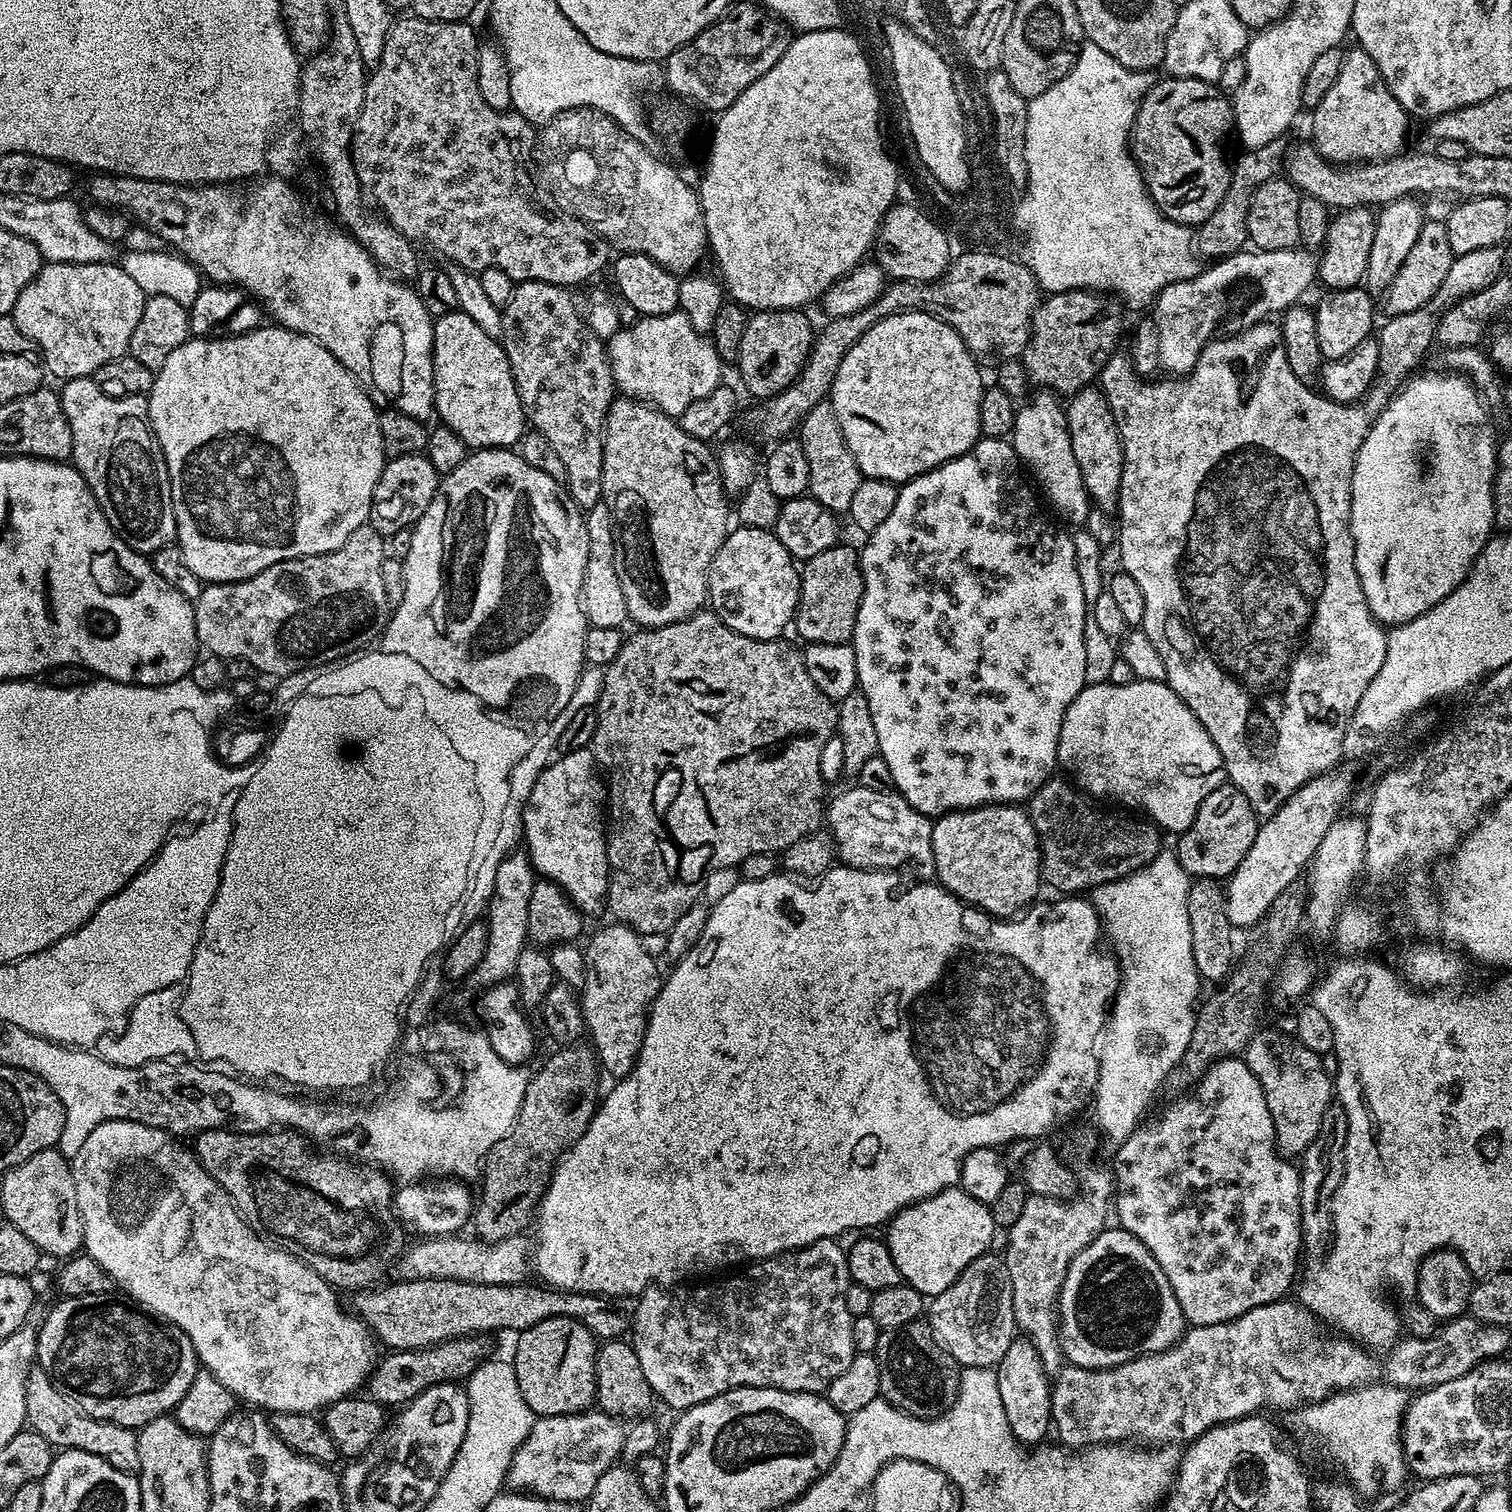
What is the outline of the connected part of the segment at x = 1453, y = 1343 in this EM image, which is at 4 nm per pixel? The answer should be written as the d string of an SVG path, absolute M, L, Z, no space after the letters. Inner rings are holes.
M1470 1314L1445 1320L1430 1336L1421 1338L1412 1334L1407 1337L1409 1340L1397 1339L1387 1349L1383 1379L1397 1388L1423 1390L1454 1378L1462 1378L1462 1374L1474 1370L1479 1364L1503 1357L1503 1352L1508 1348L1508 1332L1505 1325L1484 1324Z

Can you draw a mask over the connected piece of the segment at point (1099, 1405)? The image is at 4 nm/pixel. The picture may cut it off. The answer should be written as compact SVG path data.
M1281 1298L1273 1304L1267 1304L1261 1308L1250 1310L1233 1320L1227 1320L1221 1324L1198 1324L1189 1327L1184 1335L1176 1343L1171 1344L1166 1350L1155 1352L1149 1356L1139 1356L1130 1362L1122 1362L1113 1368L1080 1368L1076 1364L1068 1364L1061 1367L1055 1373L1054 1383L1051 1385L1052 1394L1052 1428L1060 1435L1059 1443L1072 1450L1083 1450L1094 1444L1107 1444L1109 1442L1143 1442L1148 1446L1176 1446L1183 1442L1197 1440L1202 1433L1208 1432L1217 1424L1228 1424L1231 1420L1240 1420L1243 1416L1251 1416L1261 1411L1260 1407L1265 1404L1268 1408L1293 1408L1315 1404L1331 1396L1333 1392L1342 1392L1349 1388L1358 1388L1373 1383L1380 1372L1376 1360L1371 1351L1365 1350L1357 1341L1345 1338L1343 1335L1333 1335L1333 1340L1327 1340L1320 1333L1321 1321L1310 1309L1293 1302L1291 1299Z

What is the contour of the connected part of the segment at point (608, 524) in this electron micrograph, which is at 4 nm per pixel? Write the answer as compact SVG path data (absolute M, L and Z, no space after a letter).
M603 502L595 504L593 508L587 509L584 525L588 535L586 574L580 591L580 604L584 607L584 616L591 626L610 626L623 629L629 623L629 619L626 598L622 594L622 586L618 583L618 574L614 566L616 530L612 511Z

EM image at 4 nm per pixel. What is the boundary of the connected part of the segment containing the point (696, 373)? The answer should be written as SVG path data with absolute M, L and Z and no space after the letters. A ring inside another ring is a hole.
M674 311L665 316L640 316L633 324L625 323L606 341L608 362L612 366L612 382L620 388L625 397L643 400L646 404L673 418L679 418L682 410L698 398L706 398L710 390L721 387L720 367L722 361L707 335L701 334L690 326L690 320L682 311Z

